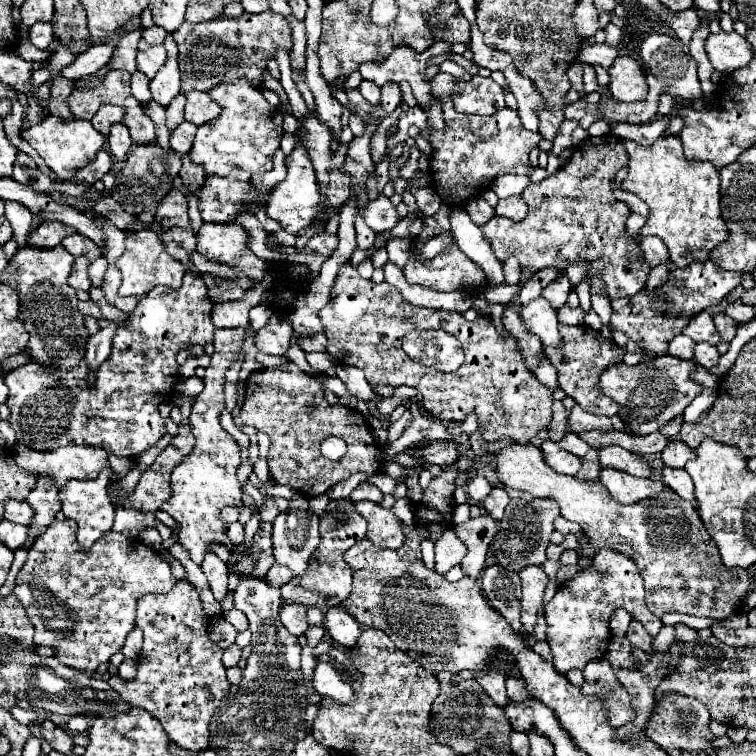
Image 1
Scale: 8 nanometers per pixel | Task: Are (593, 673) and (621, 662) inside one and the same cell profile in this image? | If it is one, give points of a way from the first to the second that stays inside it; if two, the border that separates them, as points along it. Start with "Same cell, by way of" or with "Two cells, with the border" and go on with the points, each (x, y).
Two cells, with the border (605, 657), (616, 673), (617, 679), (628, 691), (630, 706), (634, 713), (632, 722), (628, 722), (628, 724), (624, 724), (624, 726), (616, 729)

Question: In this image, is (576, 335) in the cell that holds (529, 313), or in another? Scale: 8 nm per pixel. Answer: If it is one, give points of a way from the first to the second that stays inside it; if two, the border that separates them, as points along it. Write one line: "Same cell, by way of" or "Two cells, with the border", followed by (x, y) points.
Two cells, with the border (543, 346), (561, 346), (561, 336), (559, 333), (559, 325), (561, 324)

